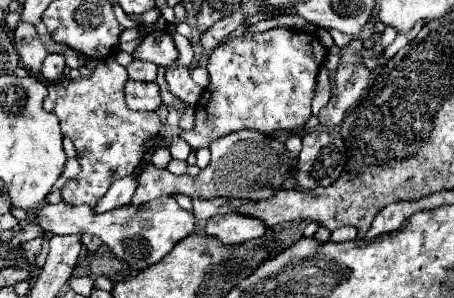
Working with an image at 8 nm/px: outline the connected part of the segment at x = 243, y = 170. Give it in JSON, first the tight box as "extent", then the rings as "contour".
{"extent":[132,130,290,206],"contour":[[[242,130],[242,132],[232,132],[224,138],[218,138],[212,142],[212,162],[200,172],[198,178],[190,178],[188,174],[176,176],[168,172],[166,168],[158,168],[154,164],[144,166],[136,174],[138,188],[132,196],[132,206],[148,204],[156,198],[162,196],[174,196],[174,194],[186,194],[190,198],[202,198],[202,200],[212,200],[212,198],[250,198],[250,200],[266,200],[274,194],[274,190],[282,188],[286,178],[290,176],[290,158],[288,150],[282,142],[278,142],[272,136],[264,136],[254,130]]]}

